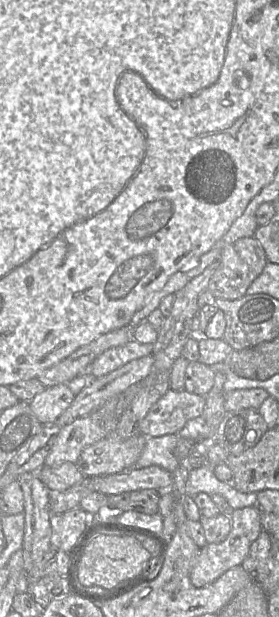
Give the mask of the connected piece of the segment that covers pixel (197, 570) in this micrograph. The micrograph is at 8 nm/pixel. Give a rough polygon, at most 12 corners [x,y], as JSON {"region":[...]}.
{"region":[[258,506],[231,512],[231,531],[200,548],[197,588],[241,565],[263,530]]}

